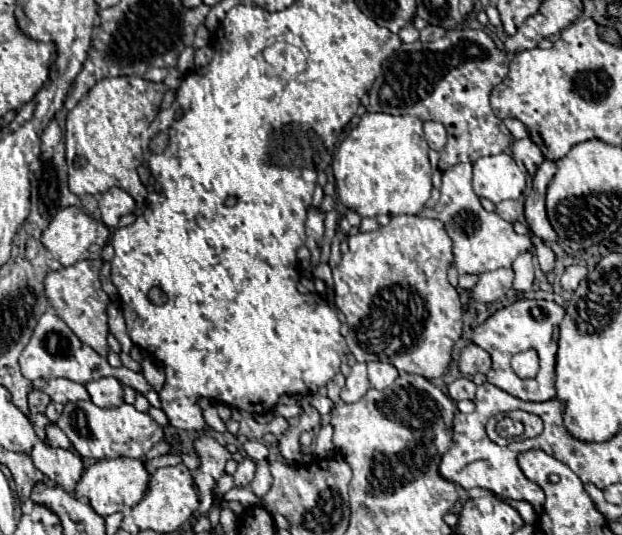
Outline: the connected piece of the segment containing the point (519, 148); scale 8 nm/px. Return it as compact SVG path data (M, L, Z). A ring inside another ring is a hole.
M530 138L516 140L512 146L512 156L514 156L514 160L520 160L530 174L534 174L536 168L540 166L540 162L544 162L540 148Z

